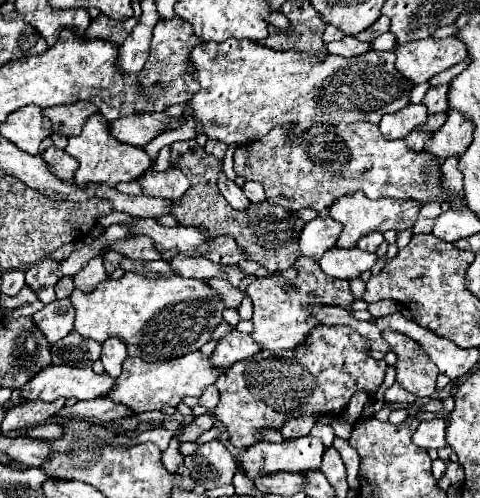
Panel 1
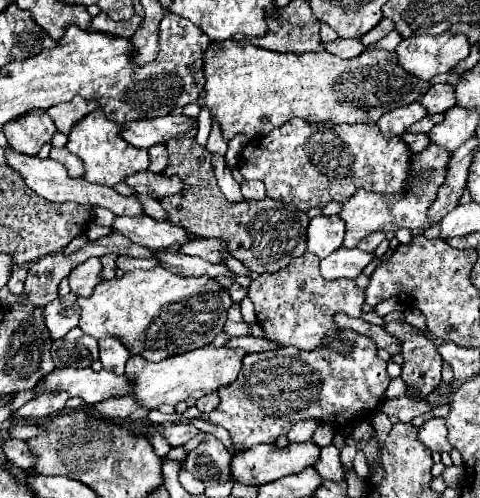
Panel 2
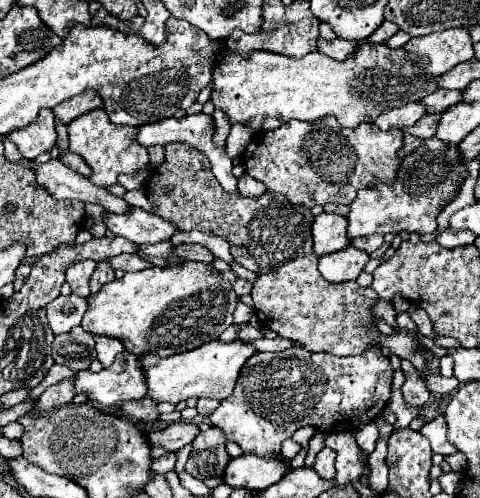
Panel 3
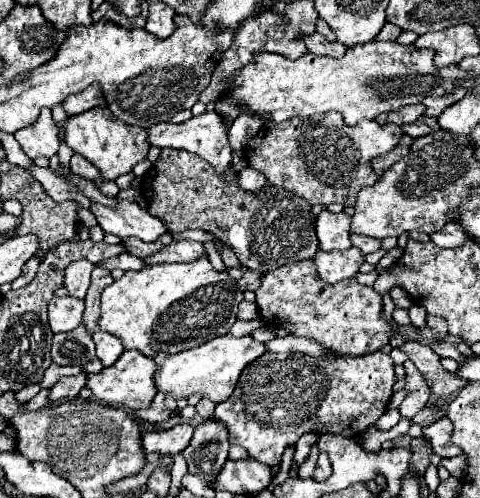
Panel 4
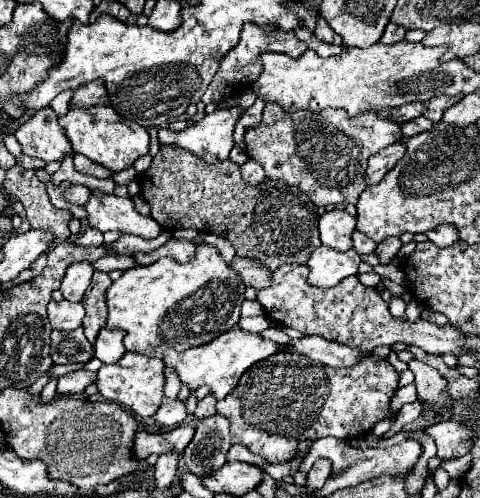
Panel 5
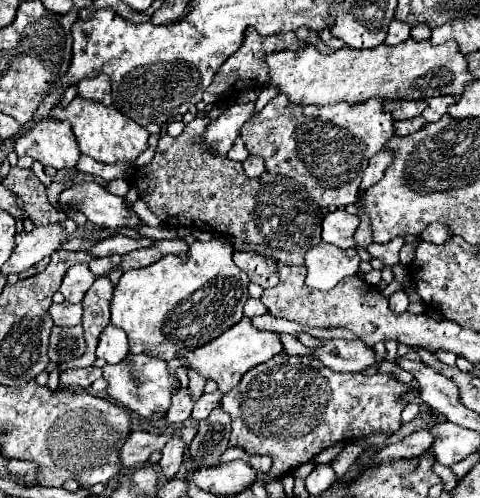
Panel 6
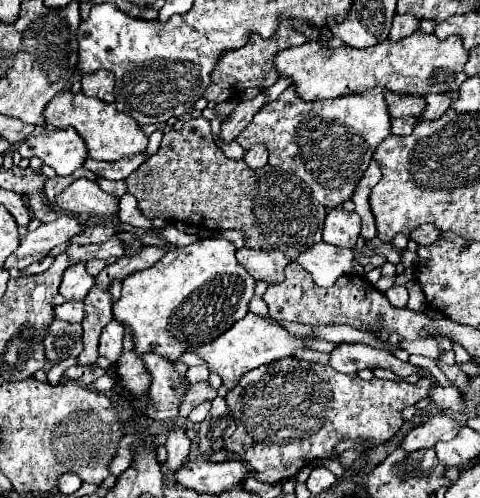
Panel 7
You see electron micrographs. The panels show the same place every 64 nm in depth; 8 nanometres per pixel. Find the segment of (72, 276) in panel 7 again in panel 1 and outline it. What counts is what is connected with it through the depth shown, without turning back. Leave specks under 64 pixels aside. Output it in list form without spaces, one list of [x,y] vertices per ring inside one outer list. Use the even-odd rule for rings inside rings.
[[[96,256],[74,276],[74,286],[82,292],[92,292],[104,280],[108,280],[108,274],[102,264],[102,256]]]

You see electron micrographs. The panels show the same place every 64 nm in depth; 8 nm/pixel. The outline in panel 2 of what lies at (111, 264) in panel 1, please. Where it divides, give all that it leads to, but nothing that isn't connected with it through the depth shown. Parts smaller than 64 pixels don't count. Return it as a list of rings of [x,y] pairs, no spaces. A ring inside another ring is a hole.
[[[106,254],[106,256],[102,258],[102,266],[104,266],[102,278],[106,278],[106,280],[114,278],[114,272],[116,272],[116,258],[118,258],[118,256],[114,256],[114,254]]]

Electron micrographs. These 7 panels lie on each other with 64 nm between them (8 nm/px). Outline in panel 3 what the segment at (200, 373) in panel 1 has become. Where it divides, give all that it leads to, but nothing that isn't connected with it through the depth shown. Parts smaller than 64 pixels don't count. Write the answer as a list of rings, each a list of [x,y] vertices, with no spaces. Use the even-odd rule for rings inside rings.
[[[214,340],[212,344],[204,344],[200,348],[194,348],[192,352],[174,354],[168,358],[156,358],[152,354],[140,356],[138,362],[144,370],[146,398],[152,398],[154,402],[170,402],[170,404],[178,404],[180,400],[188,400],[188,398],[202,398],[202,396],[222,400],[224,396],[232,394],[240,368],[254,352],[256,352],[254,346],[244,344],[240,340],[234,340],[230,344],[222,344]]]

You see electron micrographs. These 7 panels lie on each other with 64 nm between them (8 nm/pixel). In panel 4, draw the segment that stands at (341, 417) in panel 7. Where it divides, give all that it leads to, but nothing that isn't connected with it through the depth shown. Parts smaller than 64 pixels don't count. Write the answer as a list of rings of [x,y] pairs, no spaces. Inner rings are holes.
[[[380,350],[364,356],[266,352],[242,370],[232,396],[216,404],[214,420],[228,428],[230,444],[238,444],[250,458],[274,466],[280,464],[284,448],[306,432],[360,436],[388,408],[394,382],[394,362]]]

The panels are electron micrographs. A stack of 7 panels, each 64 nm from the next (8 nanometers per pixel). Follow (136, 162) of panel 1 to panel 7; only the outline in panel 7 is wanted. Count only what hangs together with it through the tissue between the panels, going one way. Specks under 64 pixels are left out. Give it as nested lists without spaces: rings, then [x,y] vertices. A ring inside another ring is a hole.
[[[60,92],[48,102],[44,110],[46,122],[52,124],[54,128],[76,128],[76,132],[82,136],[88,156],[94,160],[104,160],[104,162],[116,162],[132,154],[140,154],[146,150],[148,136],[142,132],[142,128],[132,120],[132,116],[118,112],[114,104],[104,104],[102,100],[88,98],[82,92],[70,94],[70,92]]]

